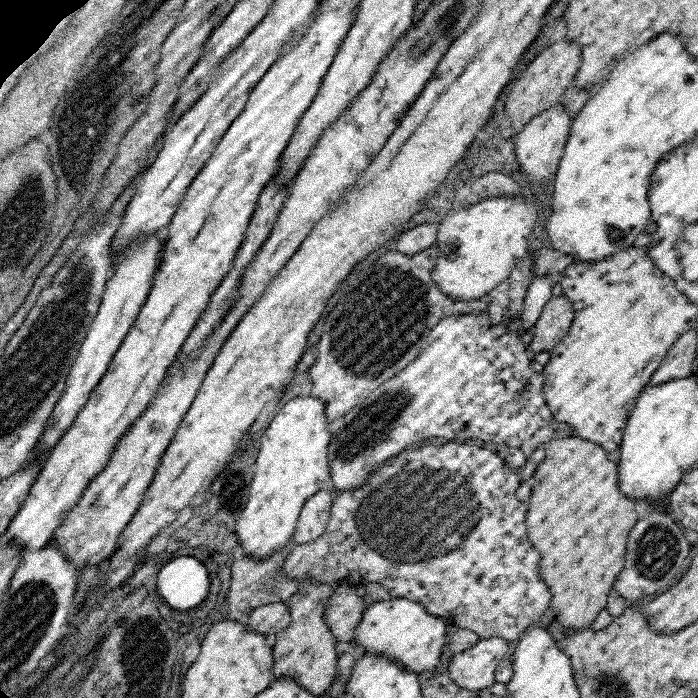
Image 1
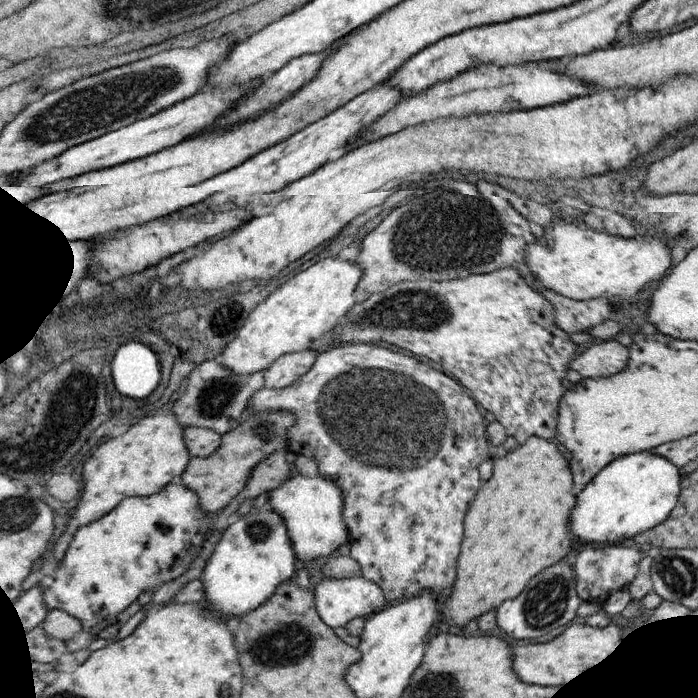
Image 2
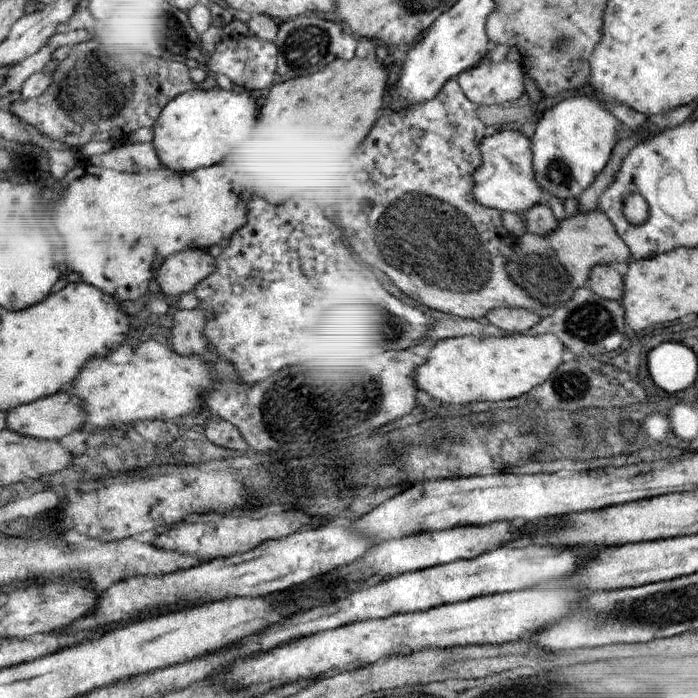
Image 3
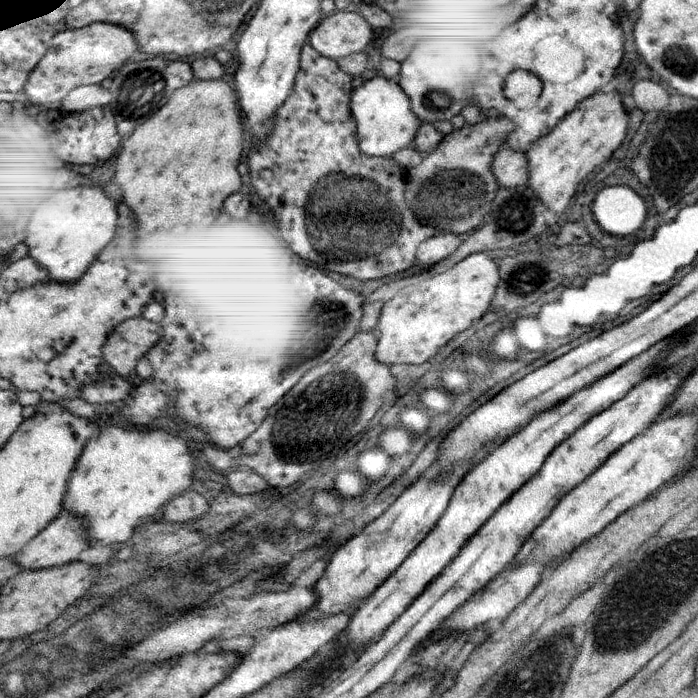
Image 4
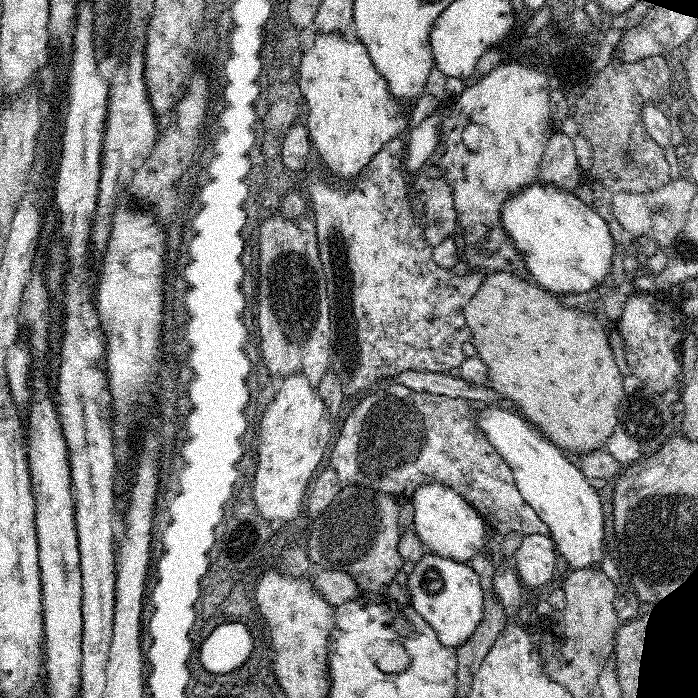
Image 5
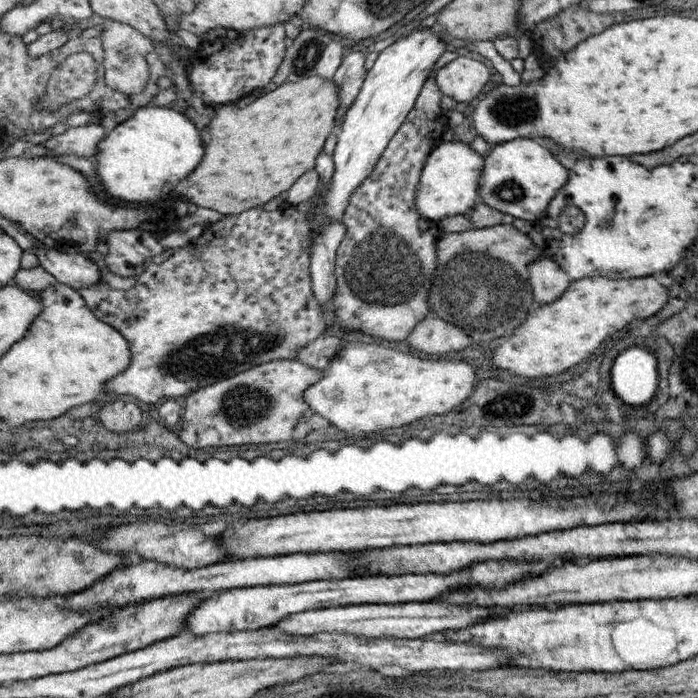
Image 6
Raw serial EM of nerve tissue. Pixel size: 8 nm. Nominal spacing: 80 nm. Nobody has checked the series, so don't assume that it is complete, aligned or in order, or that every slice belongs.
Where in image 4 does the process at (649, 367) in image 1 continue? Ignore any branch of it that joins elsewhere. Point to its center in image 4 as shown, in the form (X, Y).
(73, 319)

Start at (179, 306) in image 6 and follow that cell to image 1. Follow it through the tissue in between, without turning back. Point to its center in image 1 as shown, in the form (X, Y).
(468, 380)

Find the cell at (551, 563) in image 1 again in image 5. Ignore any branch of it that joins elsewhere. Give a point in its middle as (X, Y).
(551, 367)

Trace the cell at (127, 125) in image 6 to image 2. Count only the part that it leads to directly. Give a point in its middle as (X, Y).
(632, 493)

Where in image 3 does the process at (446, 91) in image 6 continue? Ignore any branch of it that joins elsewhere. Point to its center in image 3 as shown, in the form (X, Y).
(486, 84)

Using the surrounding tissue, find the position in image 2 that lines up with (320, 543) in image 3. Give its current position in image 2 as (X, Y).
(408, 90)

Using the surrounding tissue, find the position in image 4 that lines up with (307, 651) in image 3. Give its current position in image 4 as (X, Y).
(432, 648)

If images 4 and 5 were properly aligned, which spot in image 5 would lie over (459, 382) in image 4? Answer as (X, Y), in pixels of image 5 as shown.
(215, 427)

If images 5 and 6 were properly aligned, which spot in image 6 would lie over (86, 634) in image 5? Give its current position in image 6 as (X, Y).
(609, 559)

